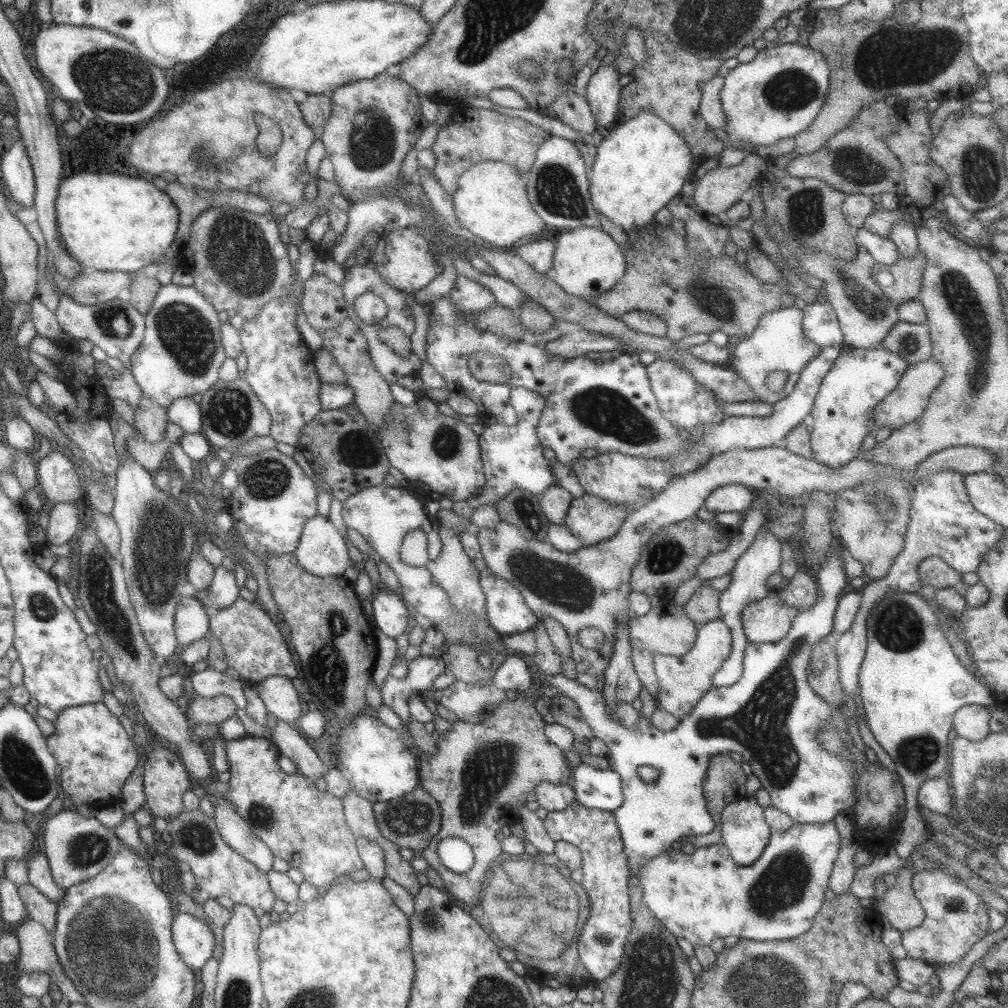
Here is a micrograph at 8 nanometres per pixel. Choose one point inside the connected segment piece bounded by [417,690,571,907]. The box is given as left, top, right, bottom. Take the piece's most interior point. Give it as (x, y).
(479, 774)

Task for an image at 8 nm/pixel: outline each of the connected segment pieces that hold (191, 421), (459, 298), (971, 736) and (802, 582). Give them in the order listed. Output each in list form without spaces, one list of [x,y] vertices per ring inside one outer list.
[[[177,397],[165,409],[168,421],[181,428],[183,434],[201,433],[200,407],[190,397]]]
[[[459,274],[448,295],[456,309],[471,314],[481,312],[495,304],[489,289],[483,288],[476,280]]]
[[[965,705],[953,713],[952,729],[955,736],[977,742],[990,733],[989,719],[990,713],[987,713],[984,706]]]
[[[799,567],[779,594],[787,606],[797,607],[799,610],[811,608],[818,601],[818,586],[813,573],[805,572]]]

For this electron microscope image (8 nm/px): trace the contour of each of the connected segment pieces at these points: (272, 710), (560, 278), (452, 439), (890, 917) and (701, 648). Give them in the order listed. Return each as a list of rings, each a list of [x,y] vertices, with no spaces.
[[[268,676],[256,686],[257,696],[265,711],[278,720],[295,724],[301,714],[299,692],[295,691],[289,678],[285,676]]]
[[[579,226],[565,232],[561,230],[553,234],[559,234],[559,236],[553,236],[555,243],[552,268],[556,272],[553,281],[563,289],[563,292],[591,304],[595,296],[601,296],[617,285],[617,281],[625,272],[626,260],[624,250],[619,248],[609,234],[602,229],[588,226]]]
[[[425,394],[415,397],[415,403],[412,406],[401,405],[394,401],[392,410],[384,416],[381,434],[380,442],[390,466],[401,472],[406,481],[415,482],[423,492],[428,492],[429,496],[438,497],[438,499],[448,498],[454,503],[477,497],[484,490],[486,480],[480,457],[478,436],[471,431],[470,426],[451,416],[439,413],[436,402],[426,397]]]
[[[912,856],[908,857],[905,865],[895,872],[895,885],[884,892],[875,911],[879,918],[886,920],[900,933],[921,925],[924,918],[924,911],[910,885],[913,876],[910,866]]]
[[[713,619],[697,627],[696,639],[689,652],[675,658],[671,655],[654,654],[653,670],[658,689],[654,694],[654,708],[682,719],[692,713],[695,703],[712,687],[712,676],[729,656],[732,638],[729,627],[721,619]]]

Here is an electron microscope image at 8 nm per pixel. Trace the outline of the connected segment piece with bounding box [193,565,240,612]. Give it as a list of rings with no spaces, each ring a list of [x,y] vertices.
[[[221,565],[214,568],[212,582],[206,591],[197,591],[194,597],[203,605],[206,612],[218,611],[229,606],[240,596],[235,584],[233,571],[226,571]]]

